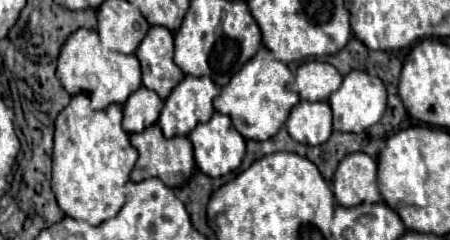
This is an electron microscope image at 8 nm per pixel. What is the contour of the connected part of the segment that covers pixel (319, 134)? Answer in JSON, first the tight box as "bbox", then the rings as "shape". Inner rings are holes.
{"bbox":[285,101,331,145],"shape":[[[299,101],[287,117],[285,123],[289,135],[305,145],[325,143],[331,133],[331,109],[327,101]]]}

